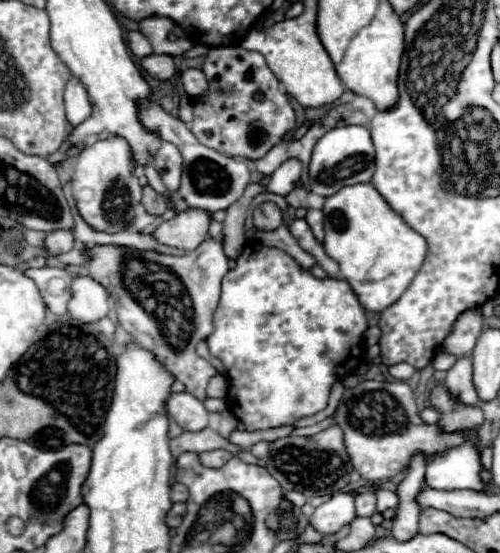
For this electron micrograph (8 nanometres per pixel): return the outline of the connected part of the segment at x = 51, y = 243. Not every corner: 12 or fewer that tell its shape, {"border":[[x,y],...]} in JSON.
{"border":[[69,230],[49,232],[43,246],[49,256],[69,252],[75,238]]}

